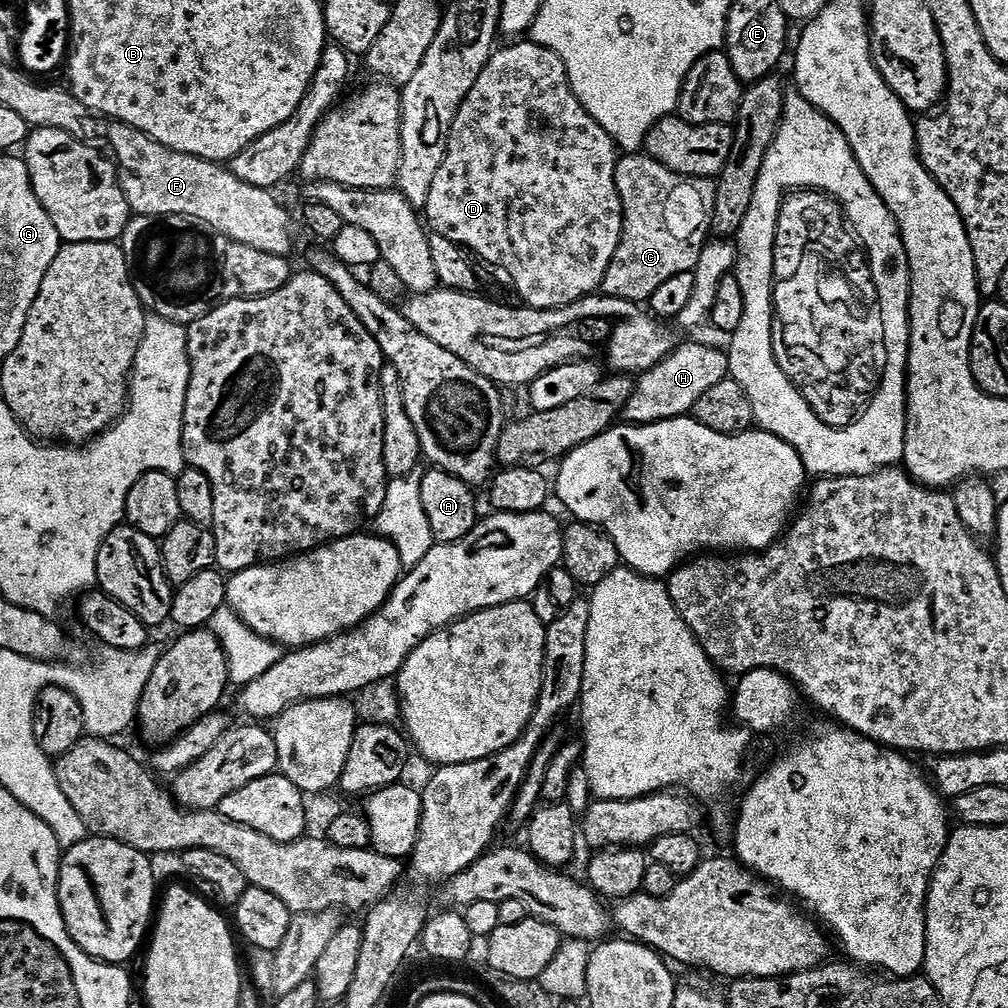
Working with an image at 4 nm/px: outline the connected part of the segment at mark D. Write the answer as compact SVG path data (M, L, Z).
M512 42L509 48L493 51L486 62L482 74L478 74L478 82L466 94L458 114L454 118L454 126L450 130L446 158L442 158L442 170L434 178L434 186L430 186L430 198L423 208L426 224L435 235L450 238L458 247L467 250L473 257L481 256L488 264L501 268L512 279L516 292L523 303L529 308L538 310L554 310L565 308L574 302L591 297L591 292L604 283L610 262L620 245L620 235L624 229L624 211L616 185L616 162L618 149L615 142L594 122L594 118L578 102L574 90L568 81L566 66L558 54L546 50L542 46L531 42Z

